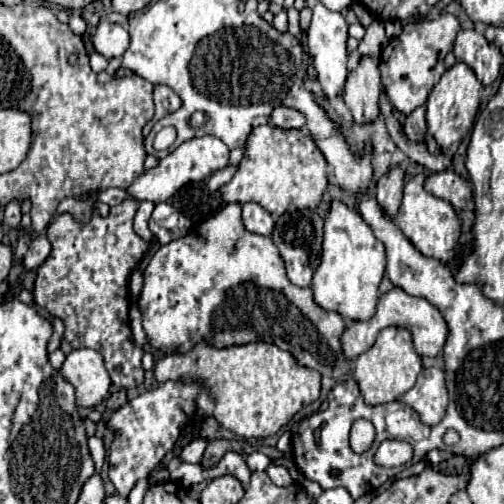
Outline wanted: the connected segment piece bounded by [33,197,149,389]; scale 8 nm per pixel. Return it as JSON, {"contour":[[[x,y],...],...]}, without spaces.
{"contour":[[[127,197],[119,205],[111,207],[107,217],[93,213],[87,223],[81,223],[71,213],[57,215],[47,227],[47,237],[53,249],[45,263],[37,269],[33,289],[35,303],[39,307],[45,307],[51,315],[61,317],[65,321],[65,339],[73,345],[73,349],[89,347],[99,351],[105,359],[105,367],[111,375],[113,385],[123,389],[139,387],[145,381],[145,371],[141,365],[143,349],[135,345],[133,331],[129,325],[129,275],[139,265],[149,248],[149,243],[145,243],[133,231],[133,217],[137,213],[137,207],[139,203],[133,197]]]}

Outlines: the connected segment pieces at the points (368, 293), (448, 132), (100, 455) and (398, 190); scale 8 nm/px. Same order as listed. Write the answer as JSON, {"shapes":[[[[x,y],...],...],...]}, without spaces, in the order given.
{"shapes":[[[[333,203],[325,219],[321,265],[317,267],[311,283],[315,303],[327,311],[343,315],[345,321],[367,321],[371,319],[371,315],[375,315],[383,271],[385,271],[383,243],[375,239],[371,227],[361,219],[361,215],[355,209],[349,209],[343,203]]],[[[455,63],[443,73],[441,81],[433,87],[427,99],[427,129],[441,149],[449,149],[453,143],[459,143],[465,135],[469,135],[479,109],[481,89],[483,85],[465,63]]],[[[91,437],[91,439],[89,439],[89,451],[91,451],[91,457],[93,457],[93,461],[95,461],[95,471],[101,473],[101,467],[103,467],[103,461],[105,461],[103,441],[97,439],[97,437]]],[[[391,167],[389,173],[383,175],[383,179],[379,179],[377,183],[375,197],[379,205],[385,209],[389,219],[397,215],[397,209],[403,197],[403,185],[405,185],[405,171],[401,167]]]]}

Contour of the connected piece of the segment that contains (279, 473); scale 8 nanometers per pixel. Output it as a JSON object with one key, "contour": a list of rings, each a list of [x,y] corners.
{"contour":[[[271,463],[269,469],[267,469],[267,473],[269,473],[269,477],[271,477],[271,481],[273,481],[275,485],[283,485],[283,487],[285,487],[285,485],[293,483],[293,479],[291,479],[287,467],[283,467],[283,465],[275,465],[275,463]]]}

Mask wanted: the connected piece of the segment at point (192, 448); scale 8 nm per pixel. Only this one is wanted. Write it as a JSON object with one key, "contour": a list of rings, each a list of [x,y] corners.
{"contour":[[[193,439],[191,443],[187,443],[181,451],[181,461],[187,461],[187,463],[199,463],[201,457],[203,457],[203,451],[207,447],[207,441],[203,439]]]}

